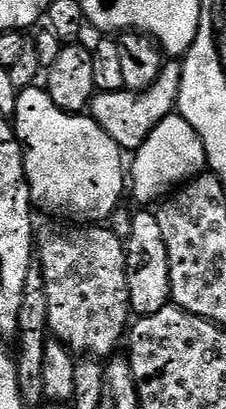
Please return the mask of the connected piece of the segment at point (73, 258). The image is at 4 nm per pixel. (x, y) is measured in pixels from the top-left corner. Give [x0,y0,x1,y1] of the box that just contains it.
[38,224,130,360]

